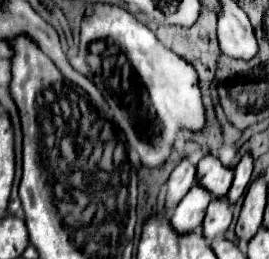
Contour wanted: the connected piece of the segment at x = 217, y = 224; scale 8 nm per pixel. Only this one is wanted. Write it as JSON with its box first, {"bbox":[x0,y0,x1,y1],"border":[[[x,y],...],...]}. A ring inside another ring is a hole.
{"bbox":[204,200,232,240],"border":[[[212,200],[206,218],[204,218],[204,236],[212,240],[218,234],[224,234],[232,222],[232,204],[226,200]]]}

